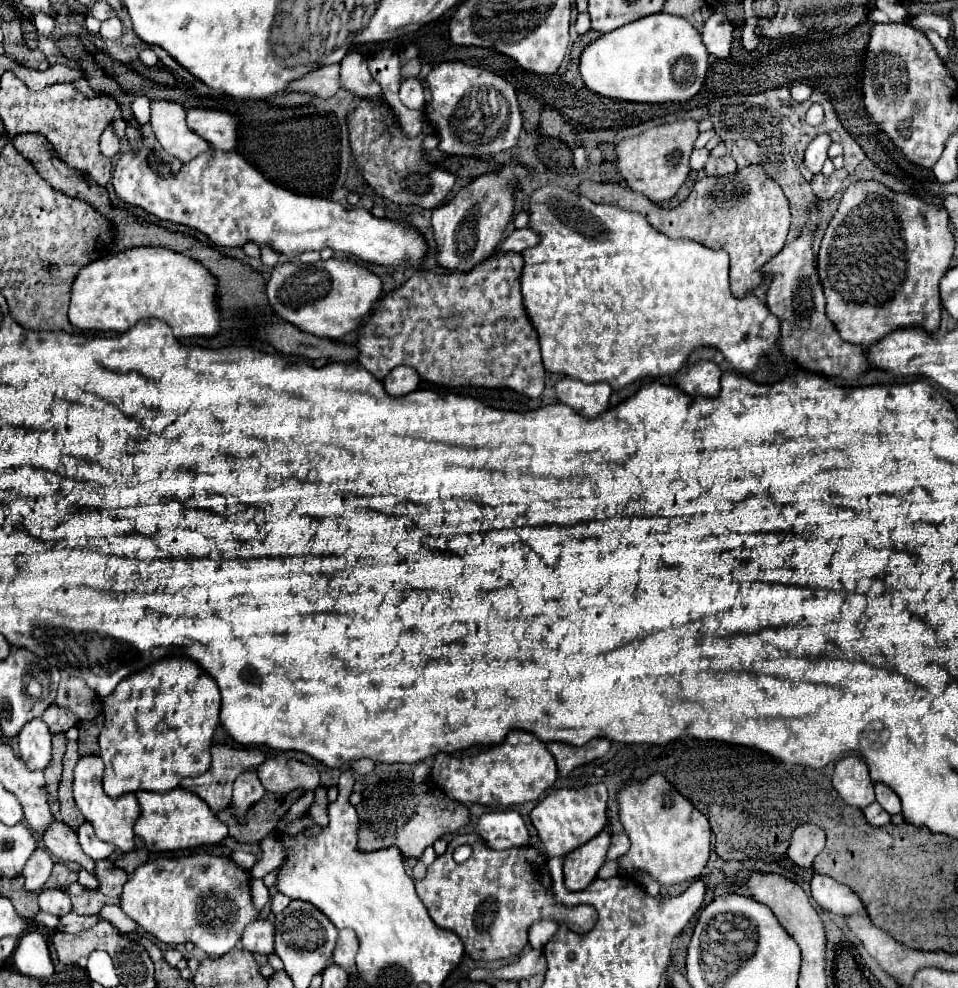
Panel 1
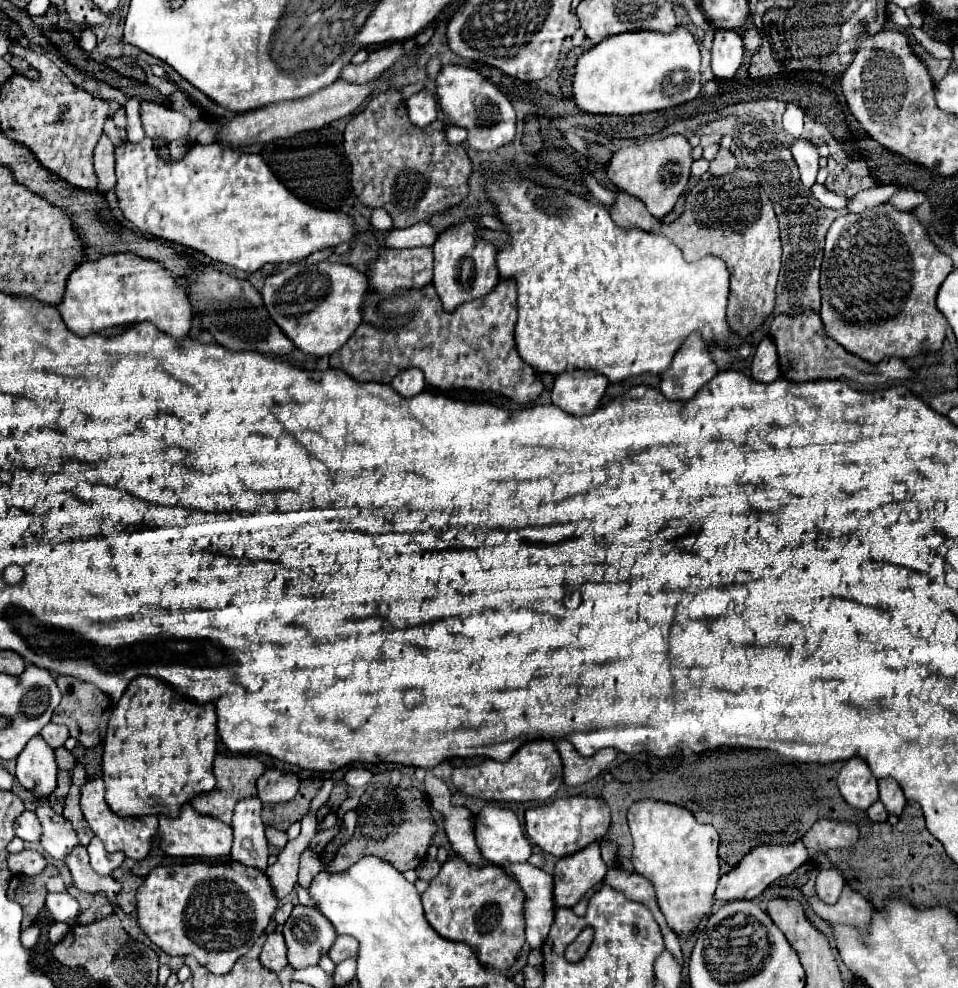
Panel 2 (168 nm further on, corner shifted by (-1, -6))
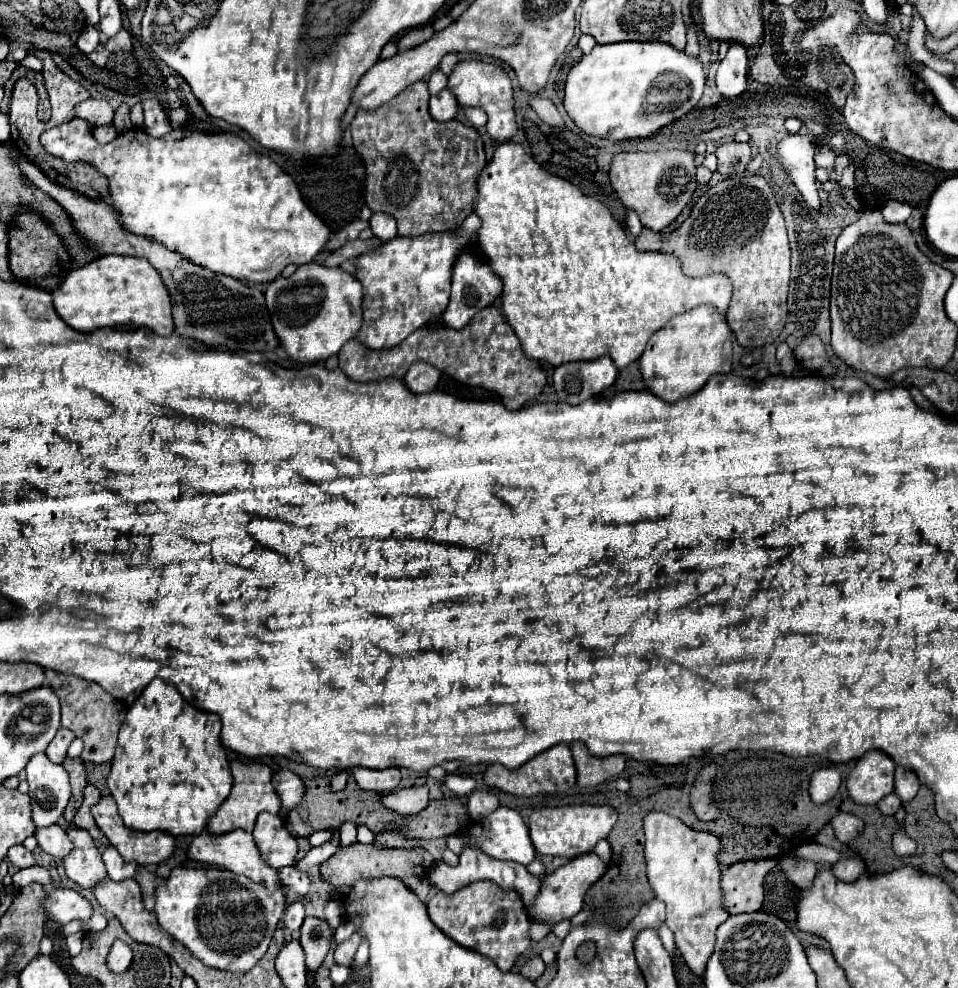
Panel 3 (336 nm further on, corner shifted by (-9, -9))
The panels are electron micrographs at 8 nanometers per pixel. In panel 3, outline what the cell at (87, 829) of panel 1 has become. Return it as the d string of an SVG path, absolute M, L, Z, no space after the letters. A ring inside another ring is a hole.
M108 847L104 851L104 865L106 865L106 871L108 871L108 877L112 881L124 881L128 877L134 877L136 873L136 863L134 861L124 861L122 855L114 849L114 847Z

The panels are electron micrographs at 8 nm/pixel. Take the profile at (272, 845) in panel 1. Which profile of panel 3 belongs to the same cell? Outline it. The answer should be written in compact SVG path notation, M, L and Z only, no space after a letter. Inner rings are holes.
M280 769L278 773L274 773L272 783L274 783L276 793L282 799L282 811L280 811L280 815L284 817L304 797L304 783L290 769Z

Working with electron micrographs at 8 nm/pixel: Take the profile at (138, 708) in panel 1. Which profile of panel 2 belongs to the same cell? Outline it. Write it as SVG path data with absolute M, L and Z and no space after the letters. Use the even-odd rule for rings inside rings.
M134 678L114 706L102 754L102 778L108 806L122 816L172 814L196 794L216 786L212 762L216 756L216 710L212 702L198 704L158 678Z

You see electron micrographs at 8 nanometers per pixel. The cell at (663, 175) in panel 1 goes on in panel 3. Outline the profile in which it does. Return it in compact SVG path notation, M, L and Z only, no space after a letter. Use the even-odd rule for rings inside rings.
M652 151L652 153L618 153L610 165L610 185L626 209L638 213L644 227L662 231L688 205L696 189L694 153L690 151Z

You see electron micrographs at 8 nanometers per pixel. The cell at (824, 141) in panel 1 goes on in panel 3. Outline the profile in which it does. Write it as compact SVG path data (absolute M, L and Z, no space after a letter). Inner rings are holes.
M788 135L778 143L778 163L794 181L806 205L820 209L822 205L818 197L818 181L814 179L814 151L816 147L808 135Z

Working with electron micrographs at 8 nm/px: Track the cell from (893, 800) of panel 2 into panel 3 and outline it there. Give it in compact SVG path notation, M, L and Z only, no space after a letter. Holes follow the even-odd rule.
M898 765L896 767L896 789L894 791L900 795L900 799L902 801L914 799L918 789L920 789L920 781L918 781L916 773L906 769L906 767L902 767L902 765Z

